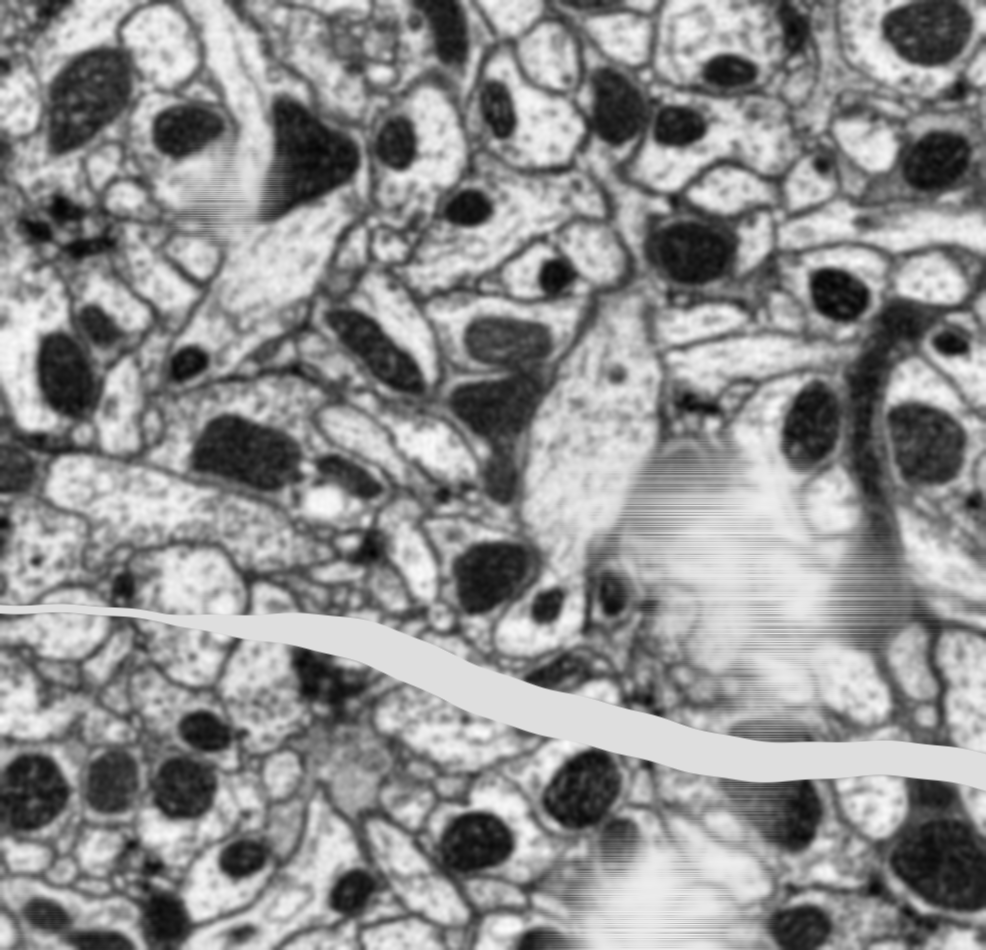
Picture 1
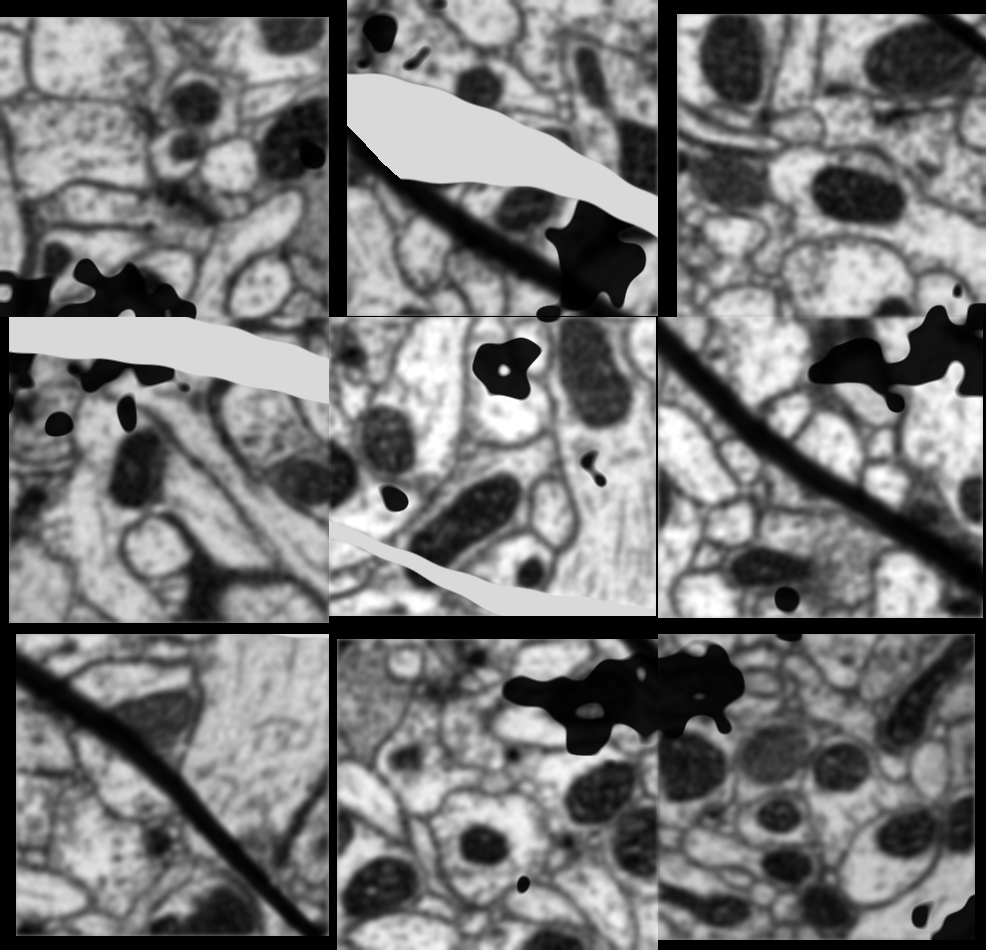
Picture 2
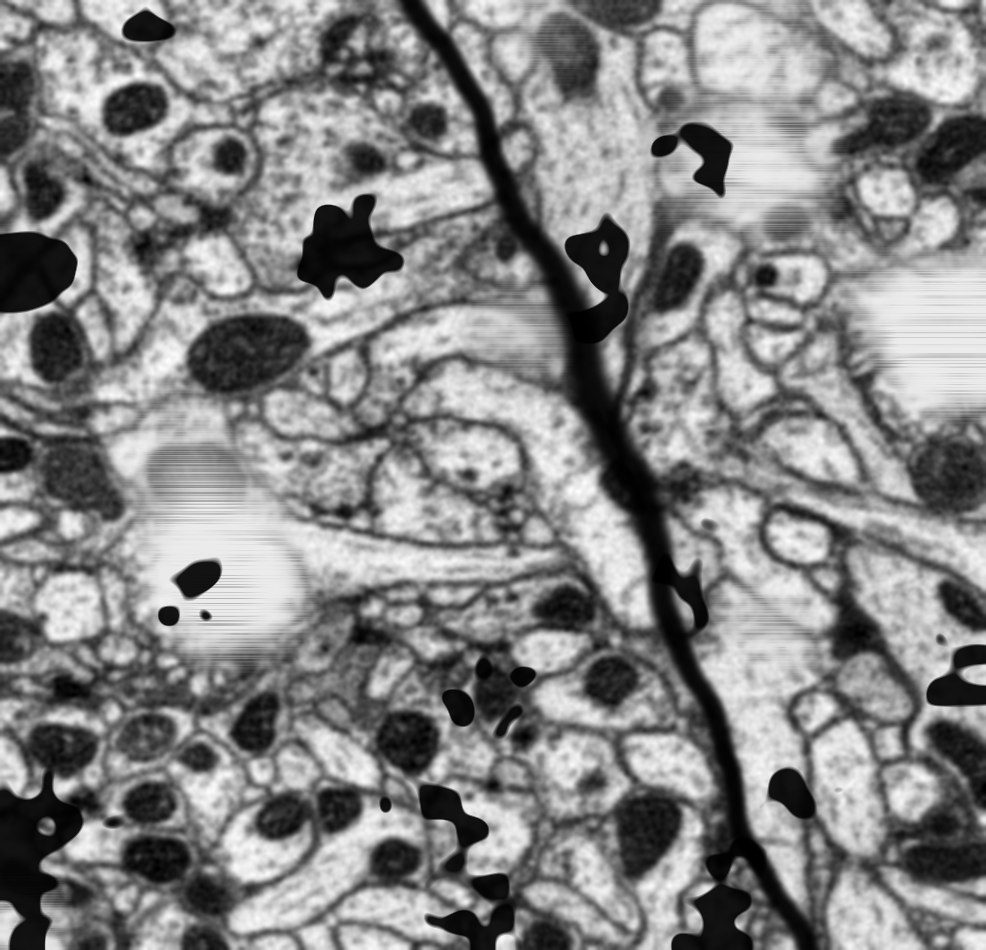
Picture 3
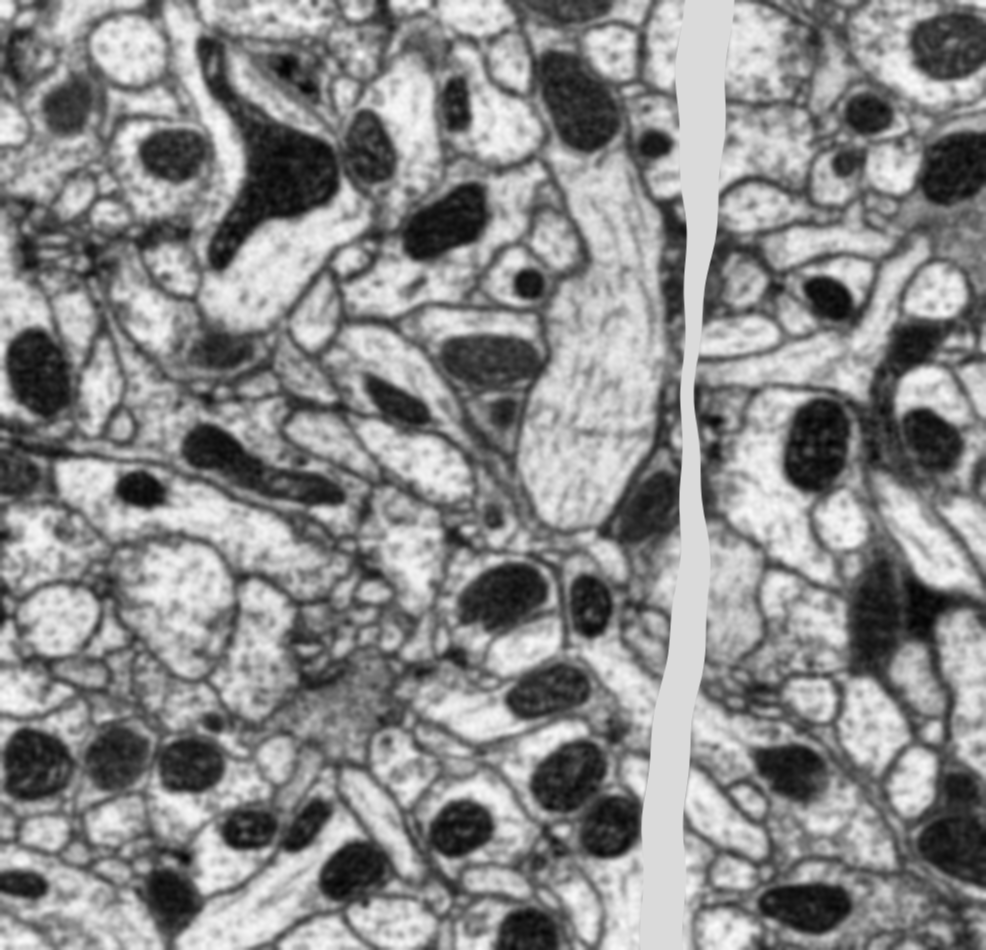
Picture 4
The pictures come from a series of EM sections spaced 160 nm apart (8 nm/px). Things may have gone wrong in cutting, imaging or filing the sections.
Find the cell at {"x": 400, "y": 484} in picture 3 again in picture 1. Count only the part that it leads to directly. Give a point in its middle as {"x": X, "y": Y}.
{"x": 405, "y": 547}

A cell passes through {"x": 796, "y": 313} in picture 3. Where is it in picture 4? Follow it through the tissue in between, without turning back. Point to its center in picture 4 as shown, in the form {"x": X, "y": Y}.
{"x": 798, "y": 321}

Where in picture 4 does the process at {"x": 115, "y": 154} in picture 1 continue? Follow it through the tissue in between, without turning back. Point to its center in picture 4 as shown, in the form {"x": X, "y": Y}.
{"x": 80, "y": 192}

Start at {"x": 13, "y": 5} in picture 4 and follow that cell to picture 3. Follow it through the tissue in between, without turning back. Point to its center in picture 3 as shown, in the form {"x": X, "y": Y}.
{"x": 0, "y": 28}

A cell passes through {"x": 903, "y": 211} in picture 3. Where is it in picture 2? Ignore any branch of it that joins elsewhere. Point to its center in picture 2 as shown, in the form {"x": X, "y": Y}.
{"x": 231, "y": 166}

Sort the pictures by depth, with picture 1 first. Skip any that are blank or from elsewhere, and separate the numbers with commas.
1, 4, 2, 3

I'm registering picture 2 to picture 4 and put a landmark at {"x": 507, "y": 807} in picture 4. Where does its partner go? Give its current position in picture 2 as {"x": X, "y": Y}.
{"x": 534, "y": 820}

